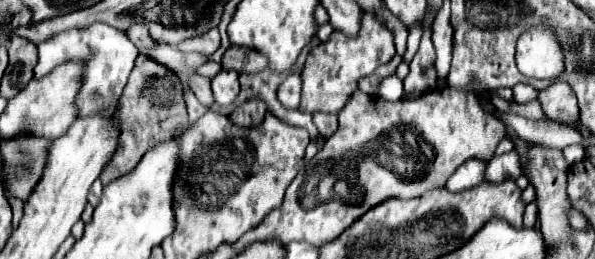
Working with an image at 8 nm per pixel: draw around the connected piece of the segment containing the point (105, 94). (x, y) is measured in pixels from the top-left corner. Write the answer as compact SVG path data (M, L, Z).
M99 22L93 26L87 26L85 30L73 28L73 30L55 34L53 38L41 42L37 46L37 50L39 50L39 60L35 66L35 78L49 74L57 64L65 64L65 62L83 64L85 74L83 74L81 88L77 94L77 118L95 116L95 114L99 114L103 118L111 116L111 112L115 110L119 96L127 84L133 62L139 54L139 50L131 44L131 40L127 38L125 32L113 30L111 26L105 26Z

